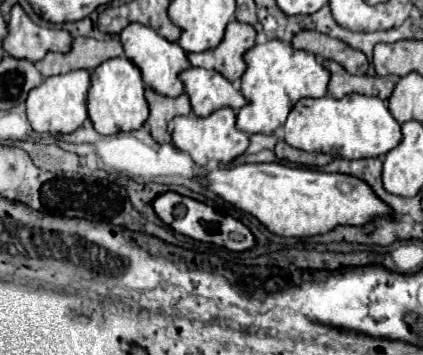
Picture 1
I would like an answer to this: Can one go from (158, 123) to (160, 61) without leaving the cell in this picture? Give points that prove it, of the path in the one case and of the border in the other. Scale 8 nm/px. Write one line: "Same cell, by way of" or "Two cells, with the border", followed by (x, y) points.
Two cells, with the border (147, 88), (153, 89), (156, 93), (160, 93), (160, 95), (173, 98), (179, 97), (185, 92)

